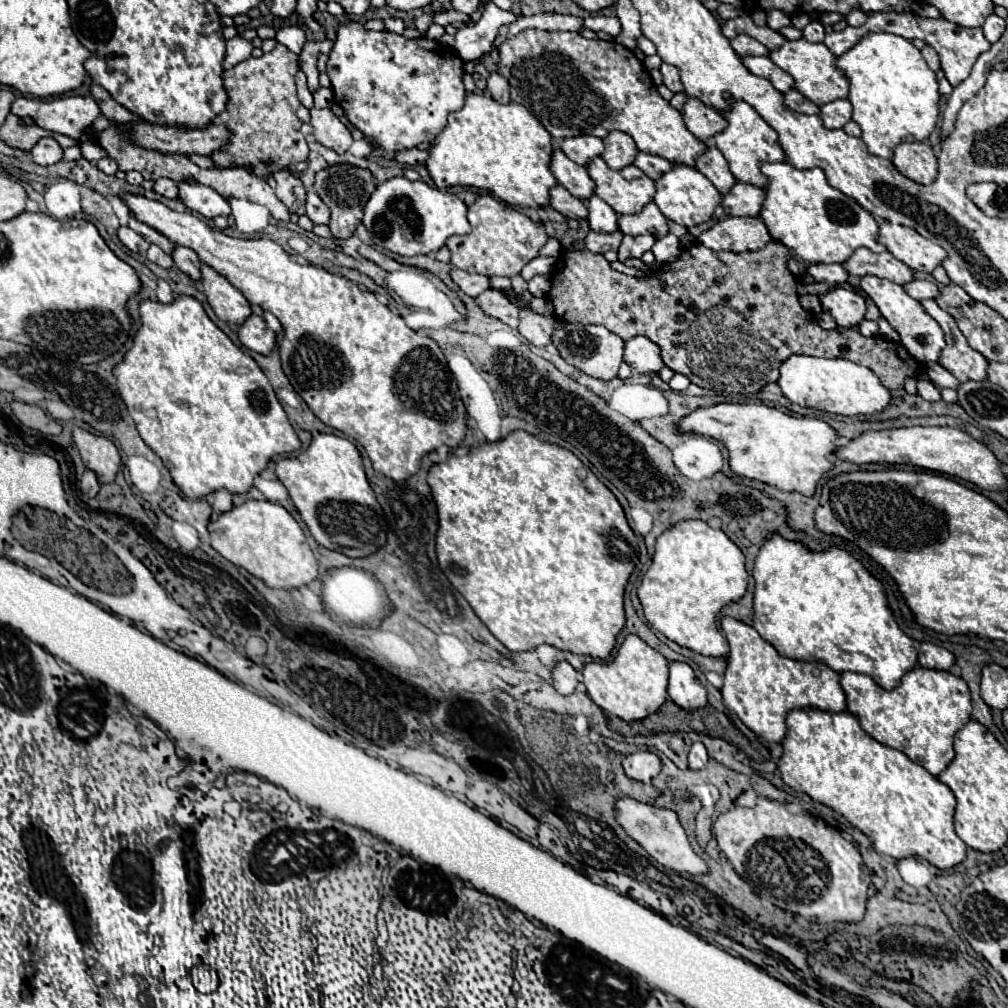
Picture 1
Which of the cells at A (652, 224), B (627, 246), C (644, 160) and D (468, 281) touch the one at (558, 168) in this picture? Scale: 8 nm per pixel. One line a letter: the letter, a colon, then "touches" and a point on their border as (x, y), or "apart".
A: apart
B: apart
C: apart
D: apart

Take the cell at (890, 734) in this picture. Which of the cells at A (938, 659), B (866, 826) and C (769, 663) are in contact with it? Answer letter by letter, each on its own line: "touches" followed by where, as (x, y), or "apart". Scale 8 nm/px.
A: touches (933, 669)
B: touches (888, 745)
C: touches (843, 691)

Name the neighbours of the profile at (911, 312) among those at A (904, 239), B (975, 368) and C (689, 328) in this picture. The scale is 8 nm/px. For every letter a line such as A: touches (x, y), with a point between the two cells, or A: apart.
A: apart
B: touches (939, 325)
C: touches (911, 354)

